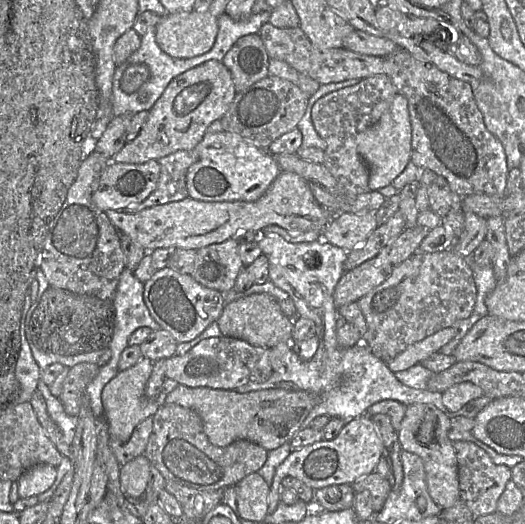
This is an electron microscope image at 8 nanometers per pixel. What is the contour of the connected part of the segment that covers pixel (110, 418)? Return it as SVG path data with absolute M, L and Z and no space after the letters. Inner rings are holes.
M142 358L134 366L118 371L118 373L105 385L102 391L104 420L109 427L112 437L127 442L135 427L148 417L153 417L160 408L159 400L151 400L145 395L145 387L152 373L154 362Z

